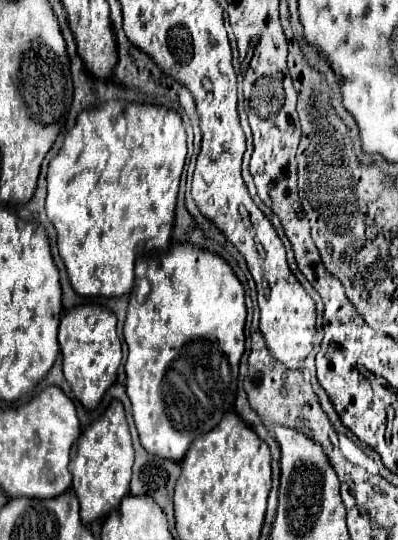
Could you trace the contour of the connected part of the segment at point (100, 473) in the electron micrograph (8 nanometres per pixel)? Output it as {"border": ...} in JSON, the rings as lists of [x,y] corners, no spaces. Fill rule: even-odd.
{"border":[[[113,400],[111,406],[103,412],[103,416],[93,424],[89,424],[79,436],[75,448],[75,460],[71,464],[73,490],[81,504],[83,524],[93,522],[95,518],[103,518],[111,510],[119,508],[121,498],[129,494],[132,466],[133,445],[125,420],[125,410],[119,400]]]}

